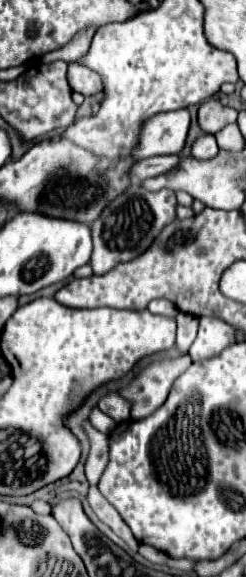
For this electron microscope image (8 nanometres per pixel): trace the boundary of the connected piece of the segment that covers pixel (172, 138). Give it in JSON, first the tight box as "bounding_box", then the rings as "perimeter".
{"bounding_box":[133,109,189,159],"perimeter":[[[177,109],[159,113],[157,117],[151,117],[141,131],[141,141],[133,153],[133,157],[145,159],[153,155],[173,155],[181,153],[187,141],[189,133],[189,111]]]}

